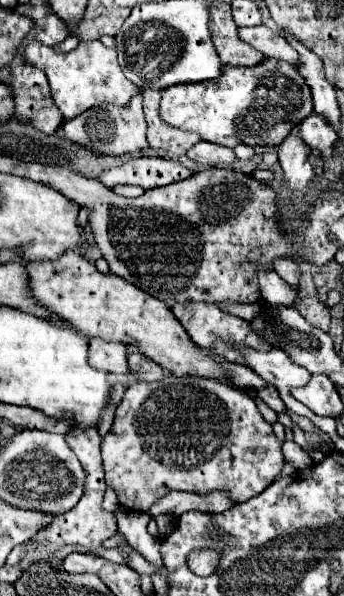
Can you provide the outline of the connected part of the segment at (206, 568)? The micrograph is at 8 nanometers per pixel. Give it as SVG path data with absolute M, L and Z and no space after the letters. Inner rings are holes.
M193 551L188 556L188 565L196 575L207 577L214 573L218 565L218 553L216 551Z

